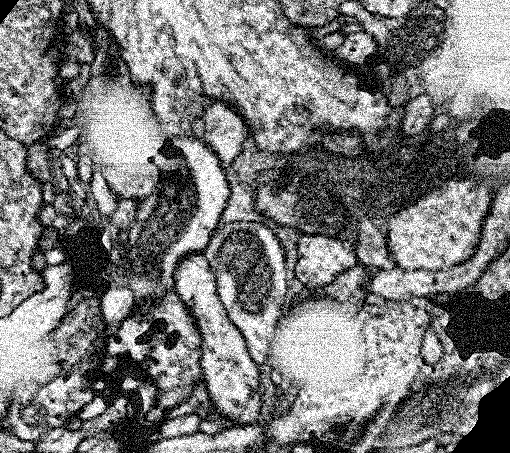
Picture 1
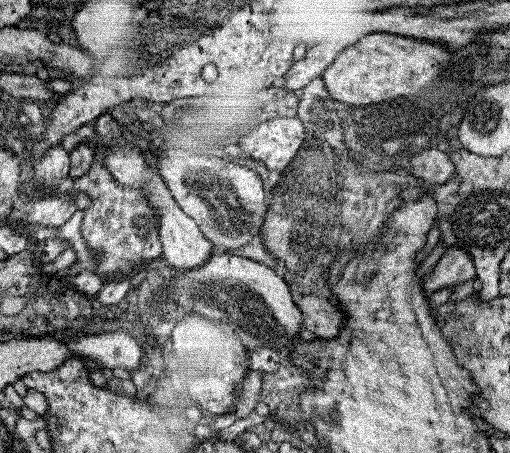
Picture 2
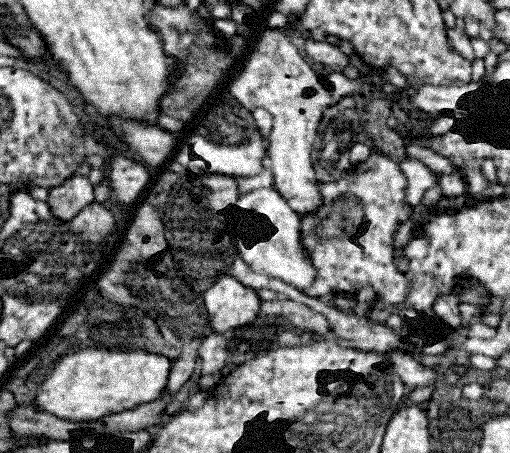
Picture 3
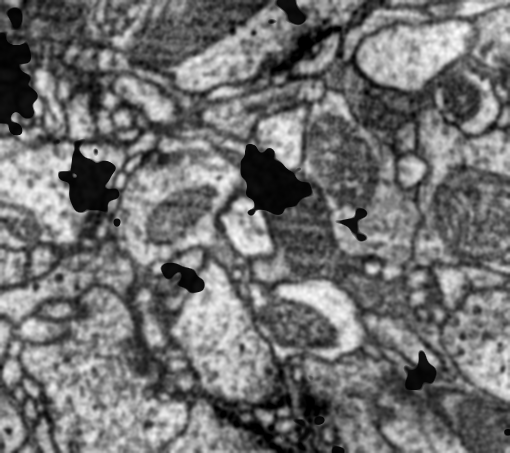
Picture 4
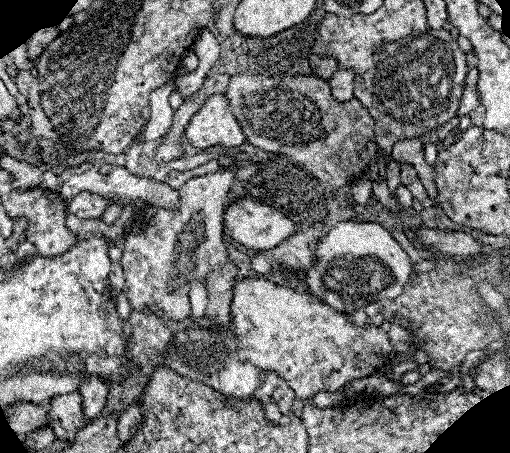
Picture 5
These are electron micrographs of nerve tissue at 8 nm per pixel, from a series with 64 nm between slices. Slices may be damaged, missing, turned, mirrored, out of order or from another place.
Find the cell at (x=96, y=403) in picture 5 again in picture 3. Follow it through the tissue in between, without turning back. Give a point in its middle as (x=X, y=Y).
(x=451, y=185)

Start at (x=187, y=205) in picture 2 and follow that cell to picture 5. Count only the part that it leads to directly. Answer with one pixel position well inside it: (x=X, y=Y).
(x=250, y=223)

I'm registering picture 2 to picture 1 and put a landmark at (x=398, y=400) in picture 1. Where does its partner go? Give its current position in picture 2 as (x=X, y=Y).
(x=208, y=22)

